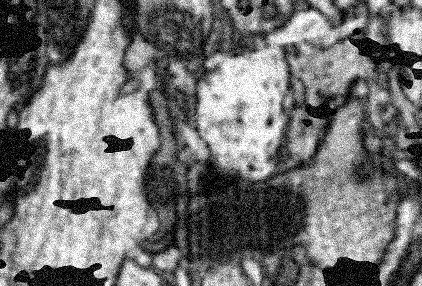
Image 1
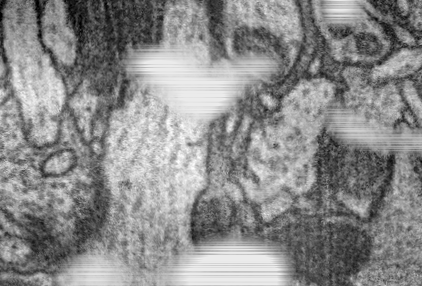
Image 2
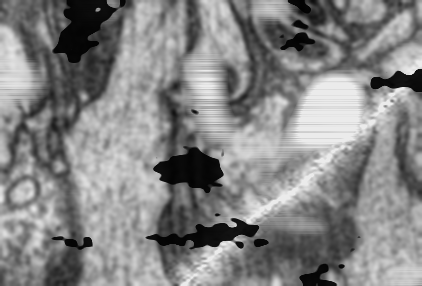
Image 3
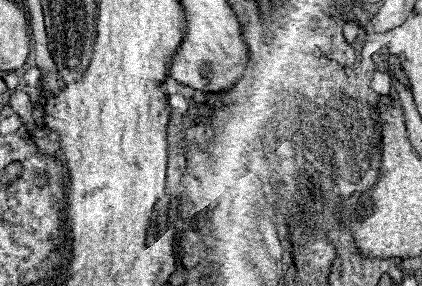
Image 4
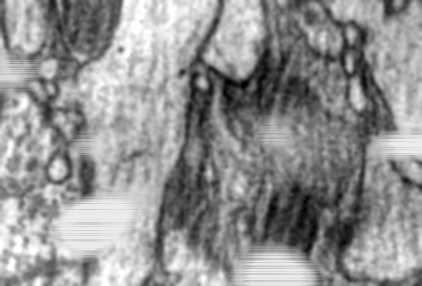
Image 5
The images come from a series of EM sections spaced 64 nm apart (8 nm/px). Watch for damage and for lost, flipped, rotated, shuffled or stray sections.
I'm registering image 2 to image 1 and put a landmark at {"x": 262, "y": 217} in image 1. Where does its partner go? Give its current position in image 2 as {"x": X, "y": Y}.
{"x": 311, "y": 254}

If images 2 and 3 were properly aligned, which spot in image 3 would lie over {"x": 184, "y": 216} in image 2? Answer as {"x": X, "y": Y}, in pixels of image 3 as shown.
{"x": 149, "y": 228}

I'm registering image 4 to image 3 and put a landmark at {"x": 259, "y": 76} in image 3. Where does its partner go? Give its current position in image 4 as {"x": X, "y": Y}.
{"x": 248, "y": 63}

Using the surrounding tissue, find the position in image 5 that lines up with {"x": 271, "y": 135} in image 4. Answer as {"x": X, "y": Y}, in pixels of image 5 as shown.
{"x": 287, "y": 148}

